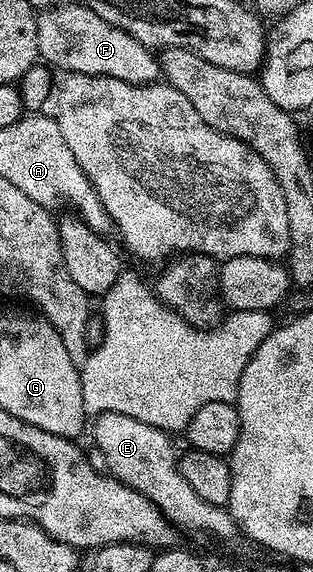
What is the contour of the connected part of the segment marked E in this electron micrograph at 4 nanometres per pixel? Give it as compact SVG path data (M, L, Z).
M117 412L100 414L94 422L93 446L105 452L106 473L112 478L141 492L141 496L149 499L180 531L212 534L223 542L237 534L237 527L230 513L224 507L201 500L201 496L193 492L189 480L181 476L175 446L167 439L170 438L168 431L153 428L153 424L141 424L141 420L133 420L133 416L121 416Z

